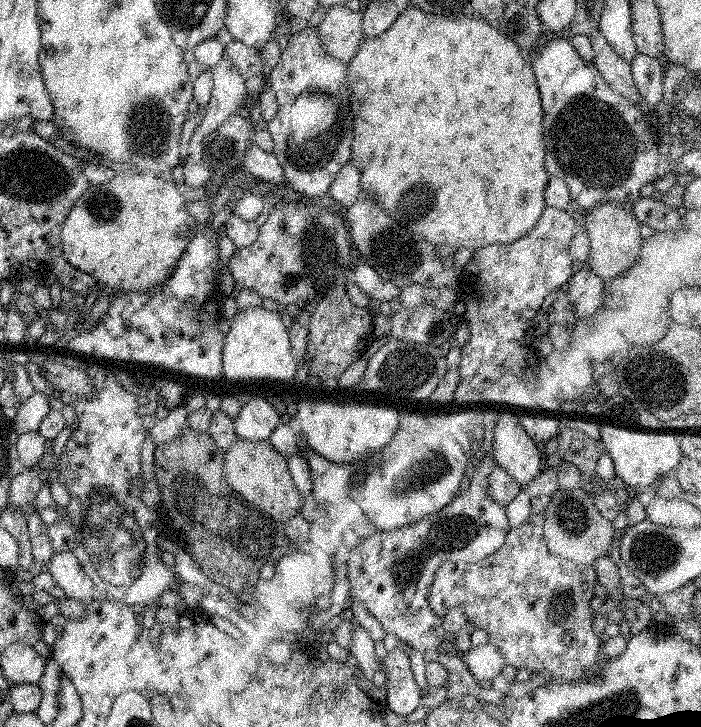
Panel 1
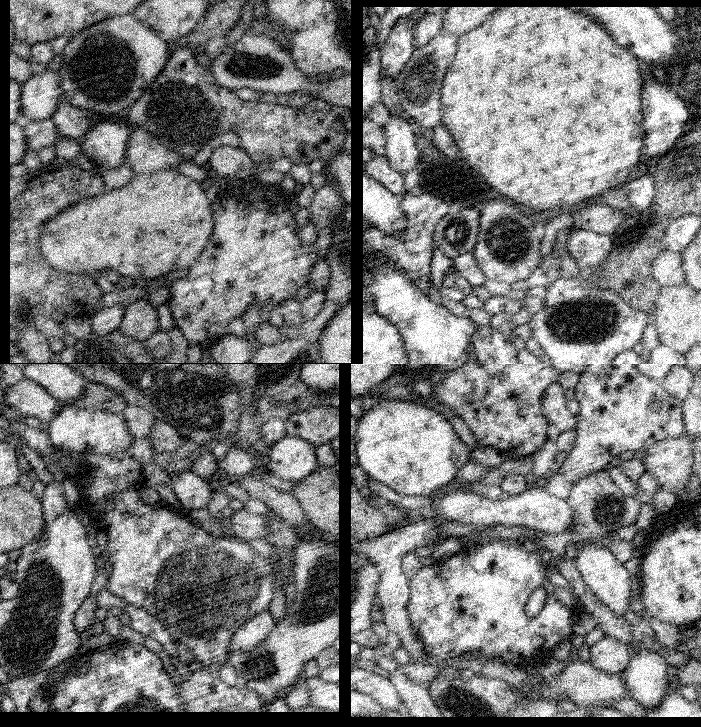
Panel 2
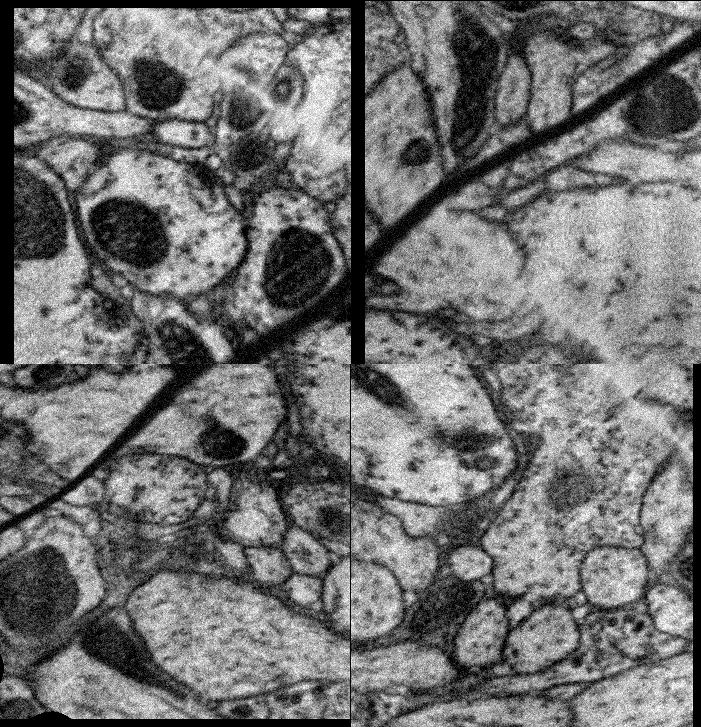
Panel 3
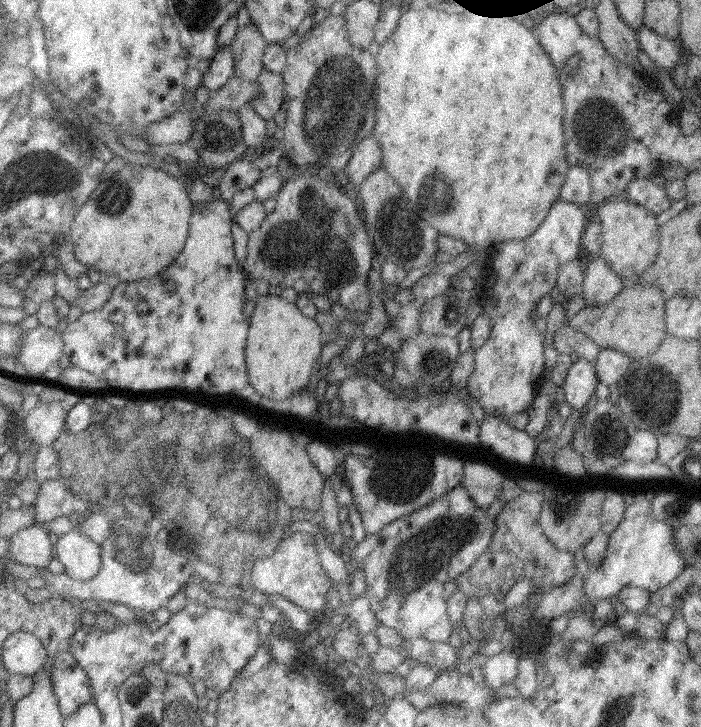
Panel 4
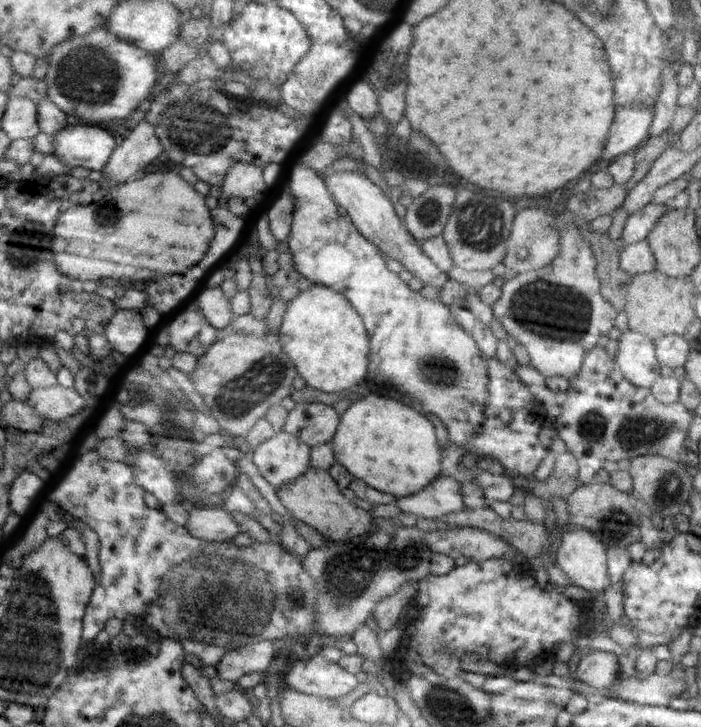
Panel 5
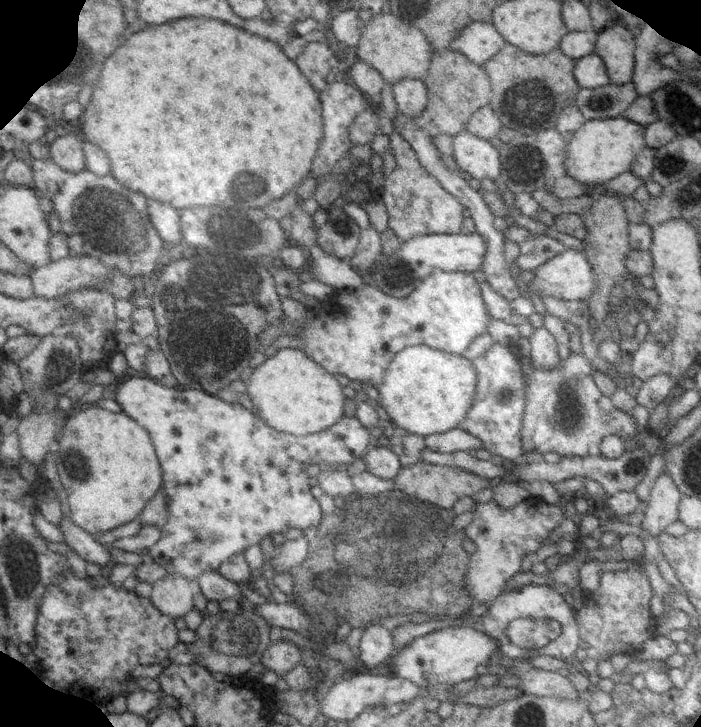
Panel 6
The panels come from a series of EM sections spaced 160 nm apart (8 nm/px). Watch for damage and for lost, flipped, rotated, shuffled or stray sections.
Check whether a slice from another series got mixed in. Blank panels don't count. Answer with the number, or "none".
3

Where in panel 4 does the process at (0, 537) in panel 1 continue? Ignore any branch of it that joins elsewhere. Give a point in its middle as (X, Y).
(31, 547)

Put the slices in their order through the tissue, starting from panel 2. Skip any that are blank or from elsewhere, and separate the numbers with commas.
2, 5, 6, 4, 1

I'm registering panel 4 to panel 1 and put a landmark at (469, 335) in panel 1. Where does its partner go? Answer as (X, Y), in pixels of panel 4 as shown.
(475, 333)

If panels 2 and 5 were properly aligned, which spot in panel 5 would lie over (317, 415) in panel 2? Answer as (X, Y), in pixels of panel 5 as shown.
(311, 418)

